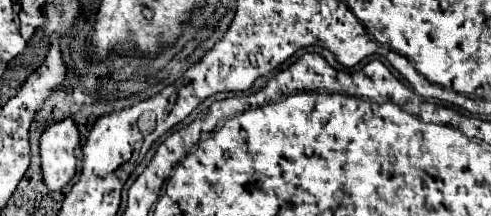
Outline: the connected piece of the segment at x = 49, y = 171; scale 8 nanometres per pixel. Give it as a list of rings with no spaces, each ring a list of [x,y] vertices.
[[[71,118],[49,126],[41,134],[41,168],[49,190],[61,190],[75,176],[79,146],[79,128]]]

